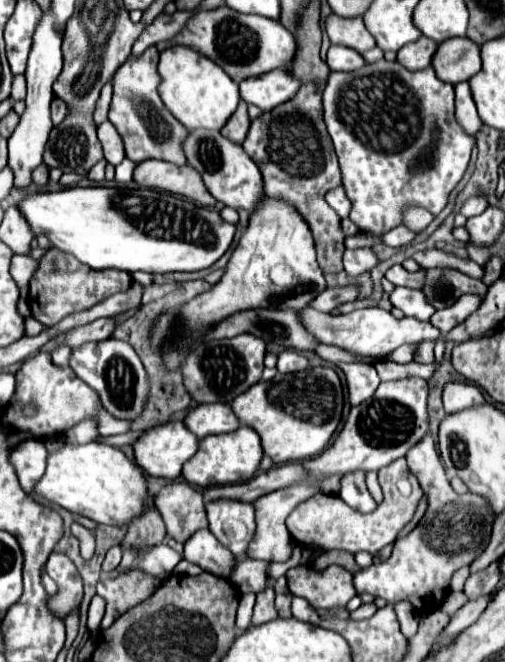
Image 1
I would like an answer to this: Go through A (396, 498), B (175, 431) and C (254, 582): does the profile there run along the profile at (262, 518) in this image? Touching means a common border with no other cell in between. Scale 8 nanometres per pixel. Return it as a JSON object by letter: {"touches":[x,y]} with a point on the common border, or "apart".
{"A":{"touches":[291,511]},"B":"apart","C":{"touches":[257,559]}}

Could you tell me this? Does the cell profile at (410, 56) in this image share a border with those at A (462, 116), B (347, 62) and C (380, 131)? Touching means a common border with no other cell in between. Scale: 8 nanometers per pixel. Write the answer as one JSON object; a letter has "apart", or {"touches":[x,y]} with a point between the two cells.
{"A":"apart","B":"apart","C":{"touches":[411,69]}}

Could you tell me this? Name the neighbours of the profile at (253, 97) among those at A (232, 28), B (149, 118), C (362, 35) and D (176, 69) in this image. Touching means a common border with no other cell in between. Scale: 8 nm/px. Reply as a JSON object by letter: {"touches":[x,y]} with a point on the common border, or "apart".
{"A":{"touches":[261,74]},"B":"apart","C":"apart","D":{"touches":[238,91]}}

